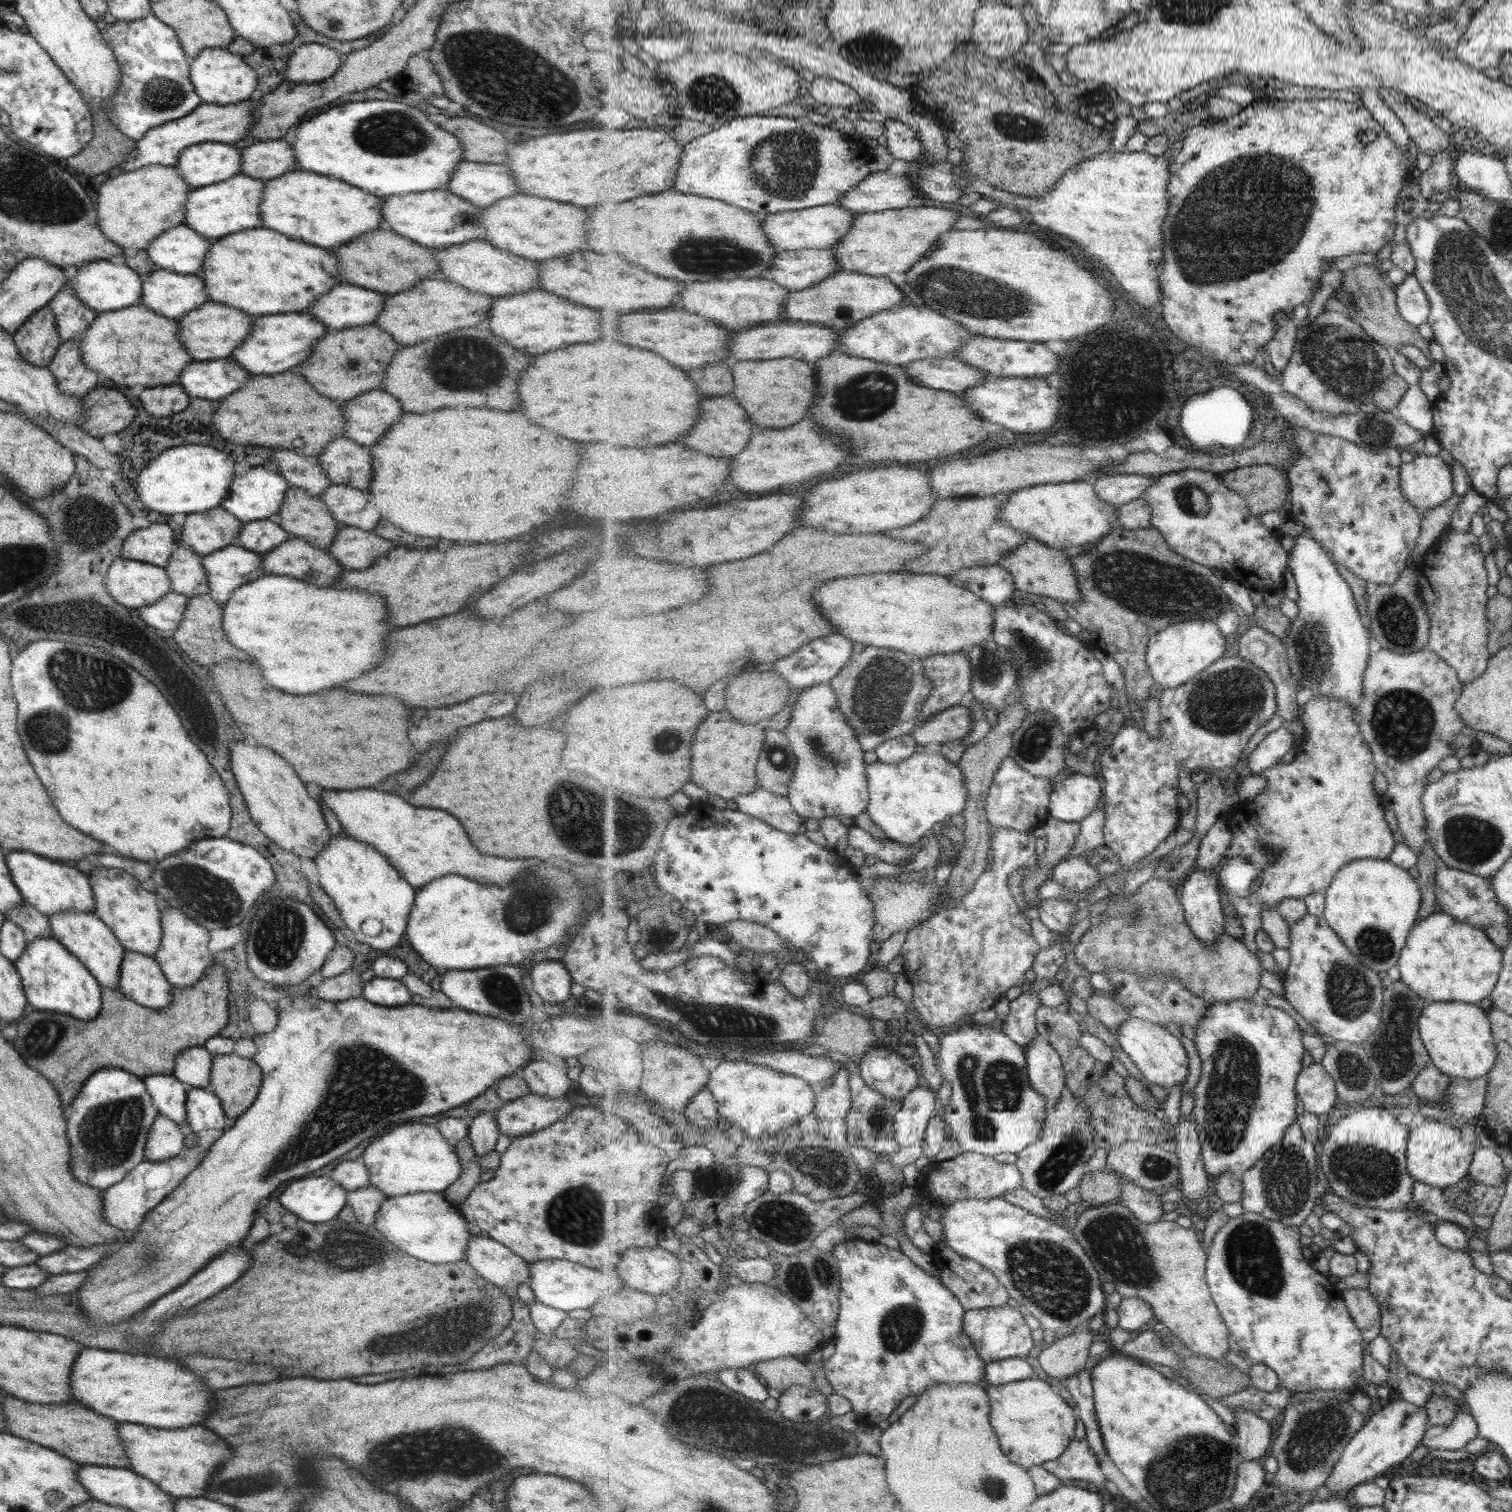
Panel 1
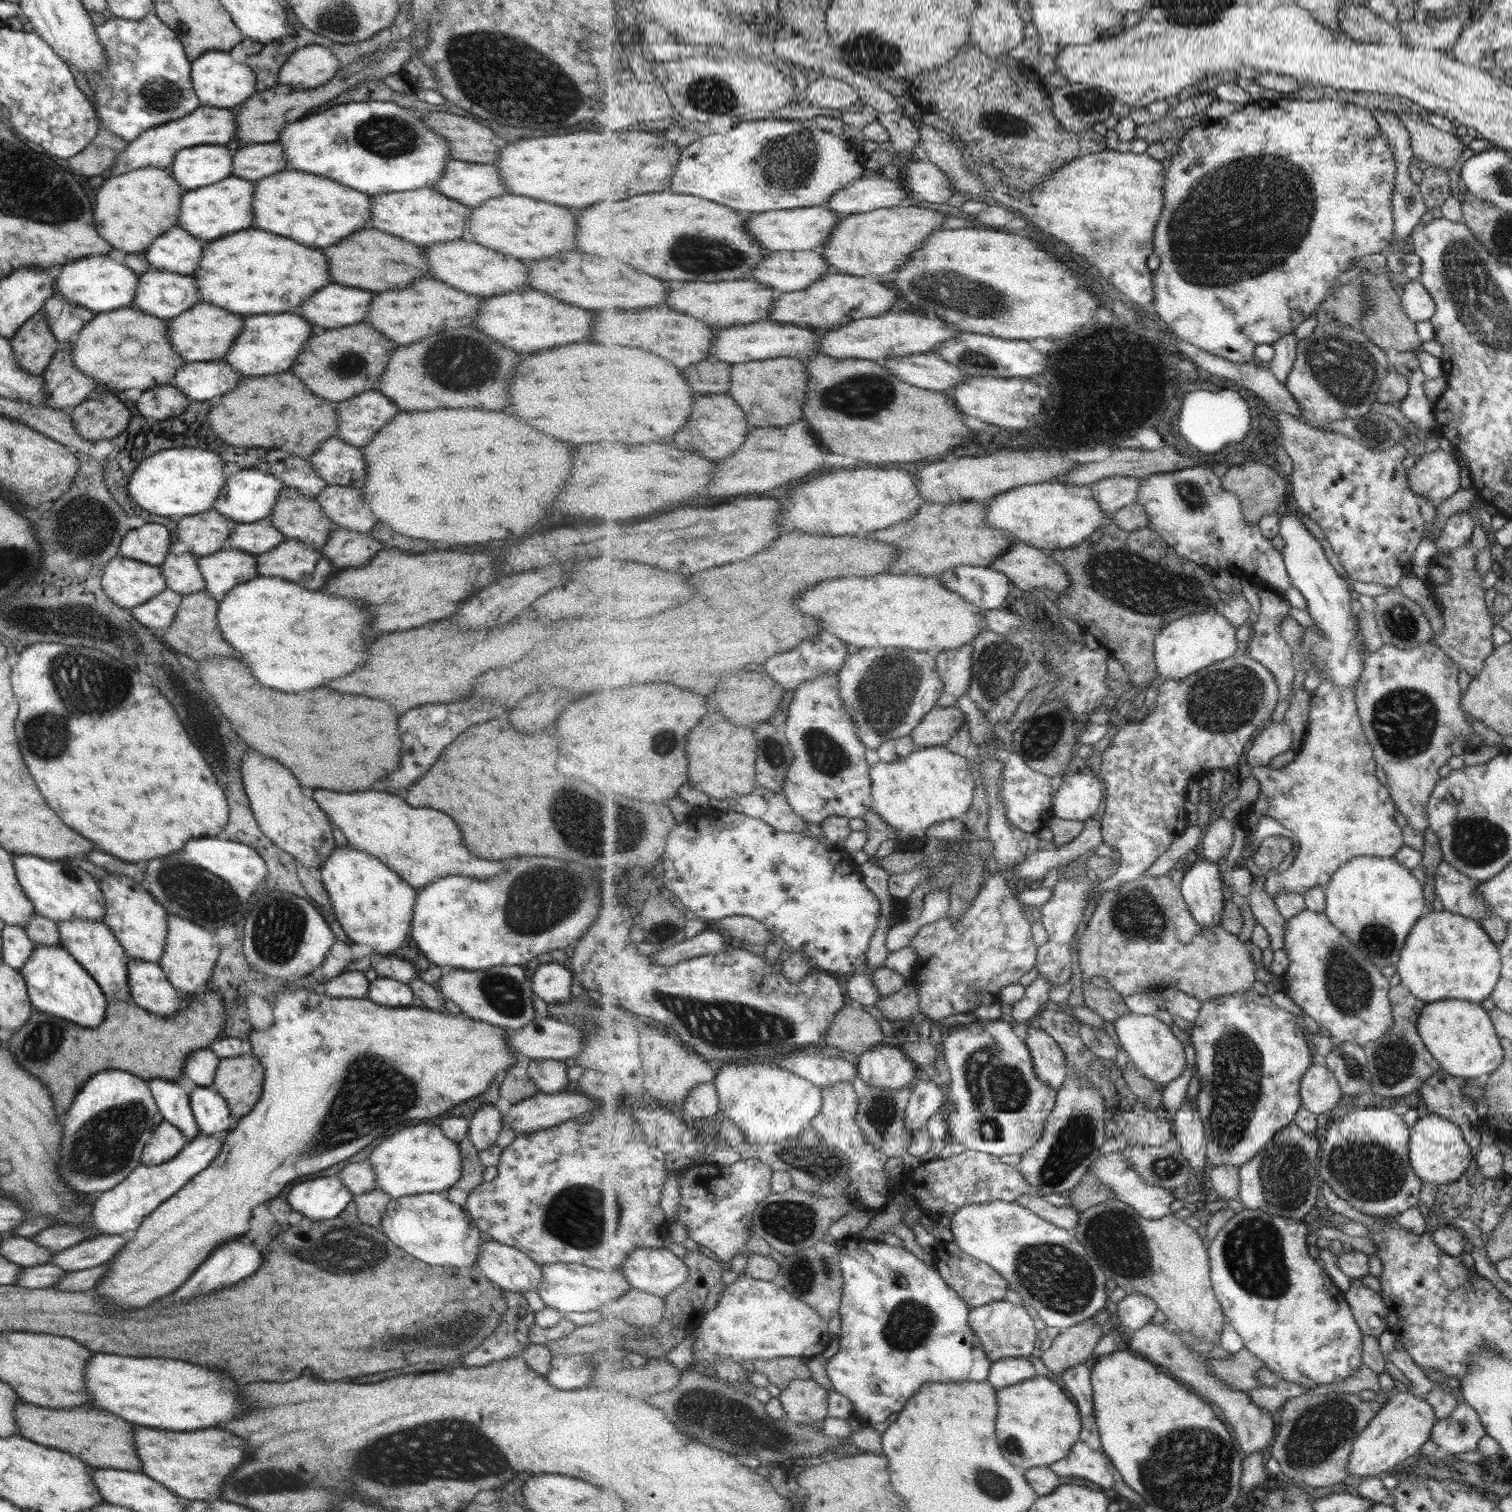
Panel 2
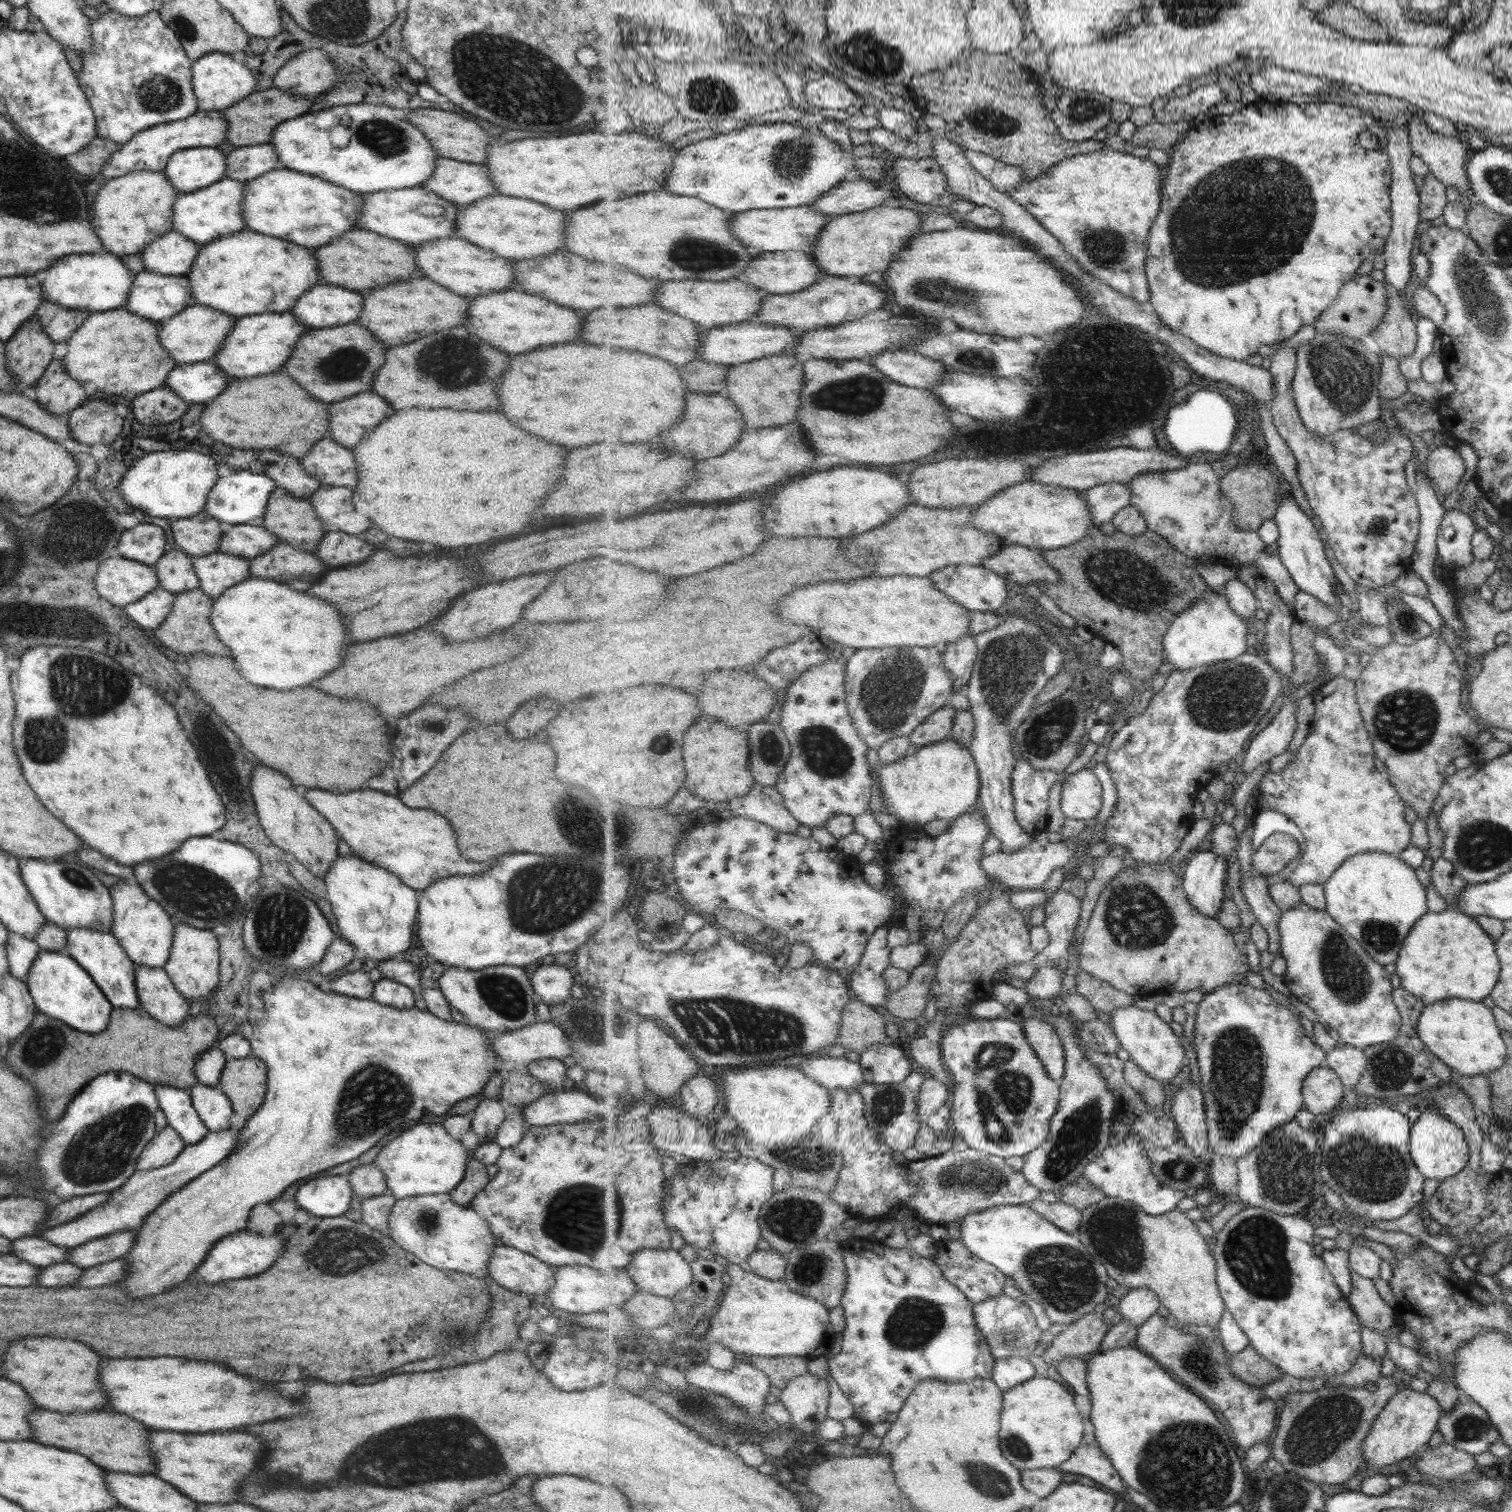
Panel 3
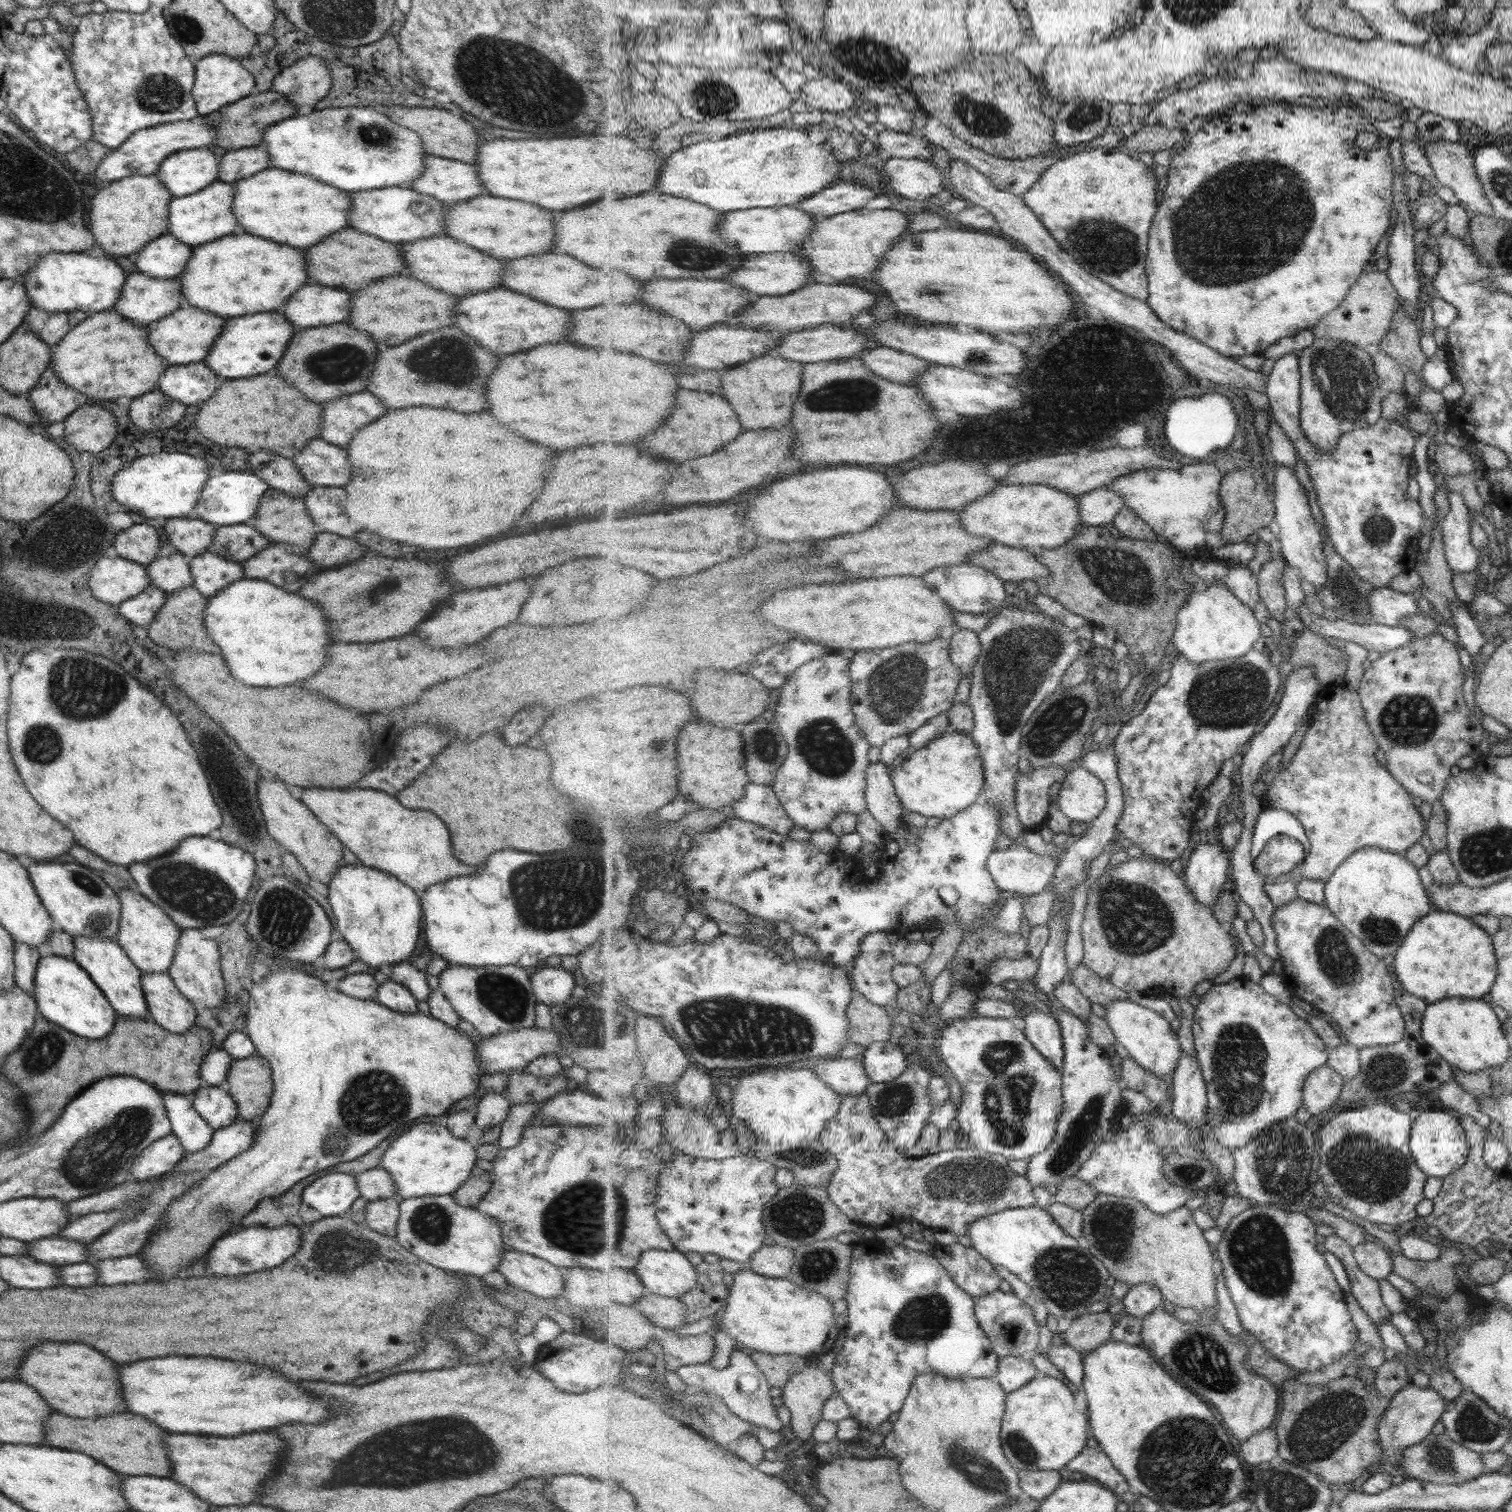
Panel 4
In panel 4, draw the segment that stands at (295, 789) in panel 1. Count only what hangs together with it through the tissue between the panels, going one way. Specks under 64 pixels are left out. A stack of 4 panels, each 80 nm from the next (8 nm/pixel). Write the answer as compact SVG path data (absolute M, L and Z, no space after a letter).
M261 778L257 782L257 802L267 834L298 860L311 880L326 885L343 862L343 846L338 838L335 838L331 831L315 818L305 804L291 797L289 790L279 780Z

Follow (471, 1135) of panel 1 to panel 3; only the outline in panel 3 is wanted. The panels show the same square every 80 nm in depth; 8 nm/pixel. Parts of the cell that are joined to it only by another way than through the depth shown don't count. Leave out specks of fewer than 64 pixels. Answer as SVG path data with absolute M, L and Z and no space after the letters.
M483 1099L470 1117L470 1130L476 1136L478 1144L492 1142L490 1138L494 1138L497 1129L504 1120L500 1100Z

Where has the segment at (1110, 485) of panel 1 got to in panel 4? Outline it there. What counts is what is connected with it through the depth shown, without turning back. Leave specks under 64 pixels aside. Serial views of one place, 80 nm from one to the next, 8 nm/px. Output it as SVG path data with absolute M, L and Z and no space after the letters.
M1099 487L1077 497L1080 515L1085 523L1101 526L1114 522L1126 506L1124 498L1111 487Z

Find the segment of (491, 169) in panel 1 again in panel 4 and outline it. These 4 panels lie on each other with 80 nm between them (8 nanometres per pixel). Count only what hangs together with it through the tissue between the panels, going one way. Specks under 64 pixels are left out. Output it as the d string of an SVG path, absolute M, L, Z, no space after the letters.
M428 155L424 159L424 171L408 189L432 196L448 207L484 195L475 165Z

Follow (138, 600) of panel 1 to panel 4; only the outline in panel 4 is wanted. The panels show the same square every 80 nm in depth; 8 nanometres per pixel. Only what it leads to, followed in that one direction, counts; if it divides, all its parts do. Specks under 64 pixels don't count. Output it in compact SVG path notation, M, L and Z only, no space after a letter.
M113 554L99 557L88 576L93 596L109 605L119 605L150 585L146 567Z

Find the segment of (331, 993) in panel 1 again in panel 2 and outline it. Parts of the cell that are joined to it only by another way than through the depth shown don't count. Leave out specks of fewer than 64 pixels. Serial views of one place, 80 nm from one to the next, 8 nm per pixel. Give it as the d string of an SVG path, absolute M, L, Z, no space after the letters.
M344 971L335 978L326 979L322 994L329 998L365 999L369 981L361 971Z

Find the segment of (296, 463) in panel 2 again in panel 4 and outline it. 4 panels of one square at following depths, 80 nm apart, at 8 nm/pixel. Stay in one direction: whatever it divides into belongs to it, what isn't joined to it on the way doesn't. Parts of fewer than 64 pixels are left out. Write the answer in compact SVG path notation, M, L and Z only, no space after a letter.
M257 452L249 458L249 470L261 477L269 487L290 497L303 497L312 489L300 474L292 460L281 458L271 452Z

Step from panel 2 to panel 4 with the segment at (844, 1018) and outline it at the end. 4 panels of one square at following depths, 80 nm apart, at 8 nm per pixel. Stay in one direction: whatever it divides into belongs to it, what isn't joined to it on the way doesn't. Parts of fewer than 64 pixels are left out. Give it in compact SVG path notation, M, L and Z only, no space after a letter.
M854 990L853 999L848 1008L850 1020L850 1042L866 1048L872 1042L892 1040L891 1026L895 1019L887 1014L883 1005L873 1004L858 990Z

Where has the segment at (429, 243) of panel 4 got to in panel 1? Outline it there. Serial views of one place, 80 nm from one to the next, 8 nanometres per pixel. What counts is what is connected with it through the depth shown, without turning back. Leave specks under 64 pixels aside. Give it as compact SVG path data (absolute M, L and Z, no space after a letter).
M481 240L467 241L447 248L435 249L435 260L439 260L441 272L455 284L469 288L471 292L483 292L487 296L513 296L537 288L539 268L537 262L519 258Z

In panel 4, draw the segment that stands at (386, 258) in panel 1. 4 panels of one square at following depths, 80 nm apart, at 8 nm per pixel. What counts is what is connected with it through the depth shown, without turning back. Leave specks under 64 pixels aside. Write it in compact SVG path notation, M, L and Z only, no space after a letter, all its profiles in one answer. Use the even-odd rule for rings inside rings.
M343 228L343 232L335 232L331 236L327 236L327 240L305 250L307 276L311 282L353 292L353 290L359 290L375 280L389 278L393 274L403 272L405 264L403 264L399 250L399 246L395 246L393 243L385 242L367 233ZM349 262L351 262L351 266L349 266Z

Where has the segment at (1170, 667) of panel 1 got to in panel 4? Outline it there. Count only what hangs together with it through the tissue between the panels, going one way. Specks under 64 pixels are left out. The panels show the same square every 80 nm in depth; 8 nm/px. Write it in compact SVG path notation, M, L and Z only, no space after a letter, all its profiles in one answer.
M1223 582L1208 583L1192 591L1178 616L1179 624L1173 634L1172 644L1177 653L1185 654L1184 657L1191 663L1238 659L1263 641L1261 622L1255 618L1253 609L1243 605Z

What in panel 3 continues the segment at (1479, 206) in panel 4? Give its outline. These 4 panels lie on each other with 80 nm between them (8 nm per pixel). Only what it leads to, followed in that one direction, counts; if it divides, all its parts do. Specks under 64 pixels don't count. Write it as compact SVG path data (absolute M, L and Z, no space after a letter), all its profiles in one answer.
M1414 115L1409 122L1407 121L1407 134L1410 150L1413 155L1419 157L1429 172L1443 184L1446 188L1454 188L1457 194L1461 196L1463 203L1474 202L1473 191L1469 187L1469 180L1467 180L1465 168L1467 168L1466 155L1469 150L1465 146L1463 138L1456 136L1441 136L1431 132L1427 125L1423 124L1421 117Z

